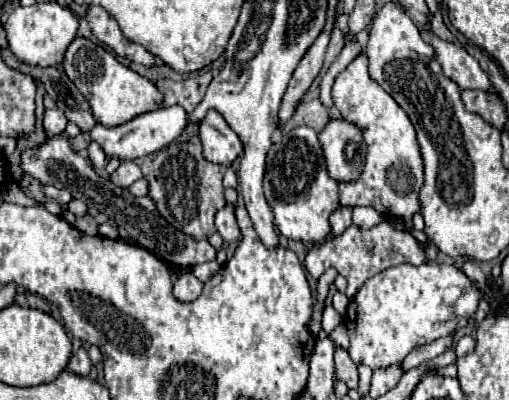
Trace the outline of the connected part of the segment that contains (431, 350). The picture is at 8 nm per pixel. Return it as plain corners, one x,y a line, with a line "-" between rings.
452,335
442,337
442,339
436,339
436,341
430,343
430,345
420,345
420,347
416,347
416,349
414,349
410,355
406,355
406,359
402,361
402,371
410,371
410,369
414,369
414,367
418,367
418,365
422,365
422,363
426,363
426,361
430,361
430,359
442,355
450,345
452,345

